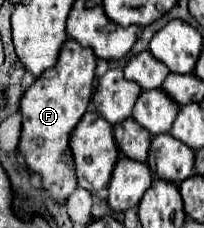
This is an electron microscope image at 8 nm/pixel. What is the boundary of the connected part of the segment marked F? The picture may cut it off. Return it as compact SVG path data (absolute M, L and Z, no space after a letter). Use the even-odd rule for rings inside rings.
M67 38L59 52L57 64L45 70L25 90L21 98L23 132L21 132L17 150L25 156L29 170L41 174L43 188L47 188L53 200L57 202L65 202L69 194L77 188L75 162L69 150L69 138L91 102L95 64L97 64L97 58L93 50L89 50L89 46L81 46L73 38Z

